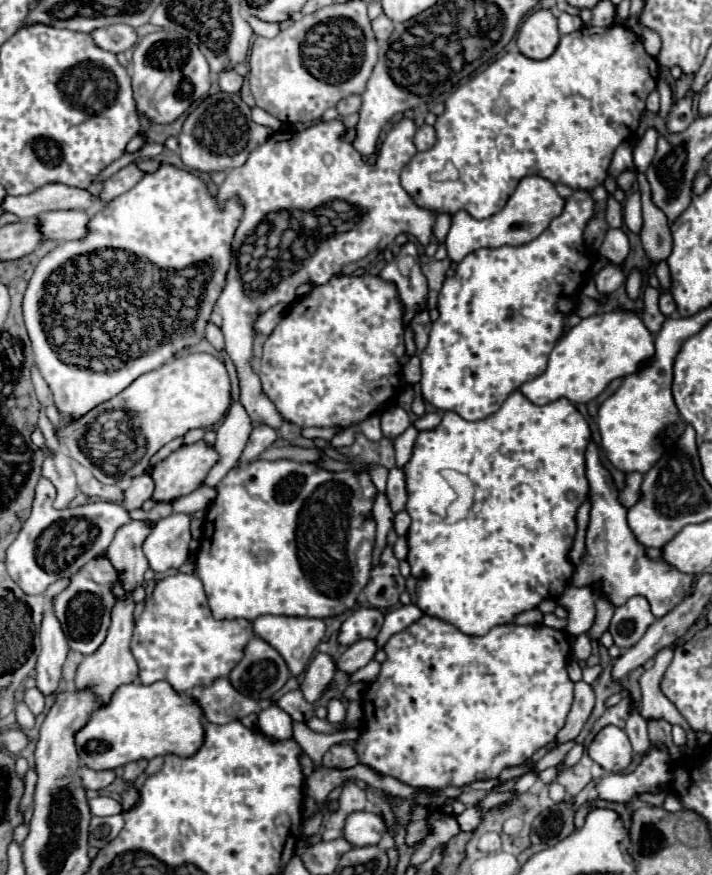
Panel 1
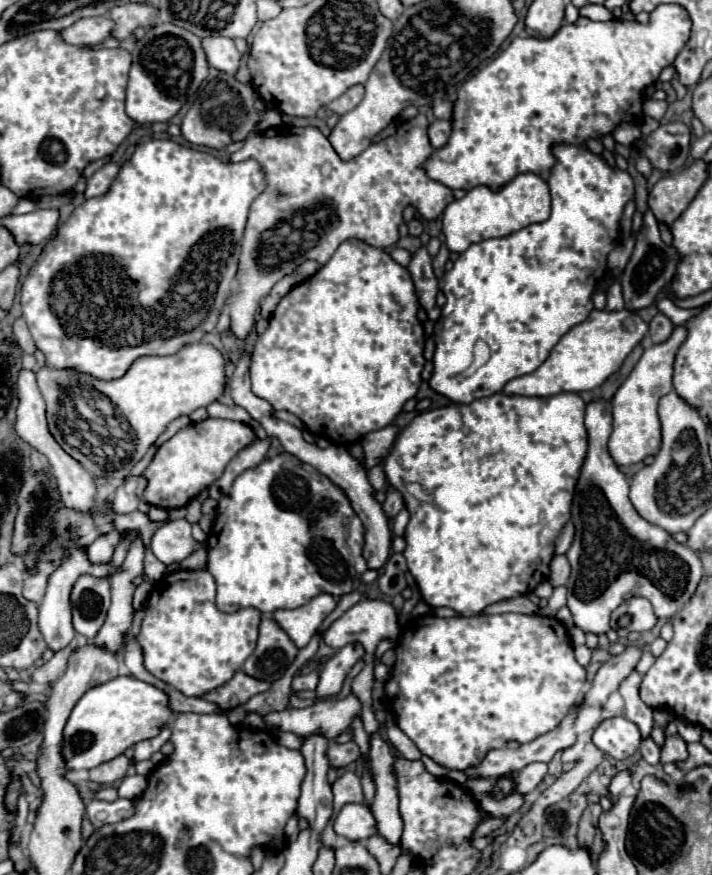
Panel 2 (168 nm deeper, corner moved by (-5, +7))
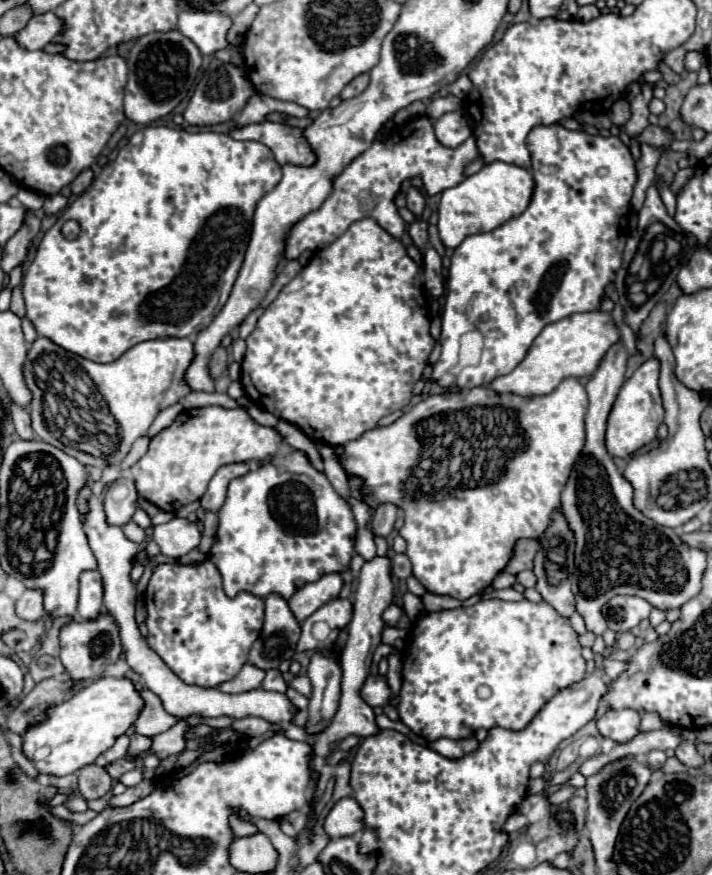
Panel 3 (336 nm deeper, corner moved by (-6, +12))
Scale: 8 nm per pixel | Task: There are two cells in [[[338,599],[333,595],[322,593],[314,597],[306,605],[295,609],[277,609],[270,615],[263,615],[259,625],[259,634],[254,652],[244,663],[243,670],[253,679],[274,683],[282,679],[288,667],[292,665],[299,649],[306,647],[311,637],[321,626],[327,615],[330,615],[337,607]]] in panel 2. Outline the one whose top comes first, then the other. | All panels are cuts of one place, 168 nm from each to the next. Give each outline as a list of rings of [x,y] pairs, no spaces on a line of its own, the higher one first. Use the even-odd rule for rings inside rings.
[[[322,593],[306,605],[301,605],[295,609],[277,609],[270,616],[299,650],[308,645],[311,637],[325,620],[324,618],[337,607],[337,602],[338,599],[334,598],[333,595]]]
[[[263,615],[254,652],[244,663],[243,670],[253,679],[274,683],[282,679],[295,660],[298,648],[270,615]]]

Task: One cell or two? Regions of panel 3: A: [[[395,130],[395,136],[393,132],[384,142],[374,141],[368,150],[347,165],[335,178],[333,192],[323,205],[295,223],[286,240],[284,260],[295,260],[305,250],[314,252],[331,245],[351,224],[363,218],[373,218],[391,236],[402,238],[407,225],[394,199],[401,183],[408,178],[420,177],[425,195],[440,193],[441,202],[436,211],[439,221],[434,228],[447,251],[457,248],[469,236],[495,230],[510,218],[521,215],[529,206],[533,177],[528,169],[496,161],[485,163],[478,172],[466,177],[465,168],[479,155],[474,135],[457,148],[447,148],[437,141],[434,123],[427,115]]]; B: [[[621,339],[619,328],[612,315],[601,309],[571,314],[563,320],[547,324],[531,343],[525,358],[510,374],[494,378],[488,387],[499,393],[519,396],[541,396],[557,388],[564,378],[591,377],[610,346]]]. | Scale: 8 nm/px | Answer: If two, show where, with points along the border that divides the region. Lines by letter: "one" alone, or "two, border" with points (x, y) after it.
A: two, border (465, 176), (459, 183), (439, 192)
B: one

